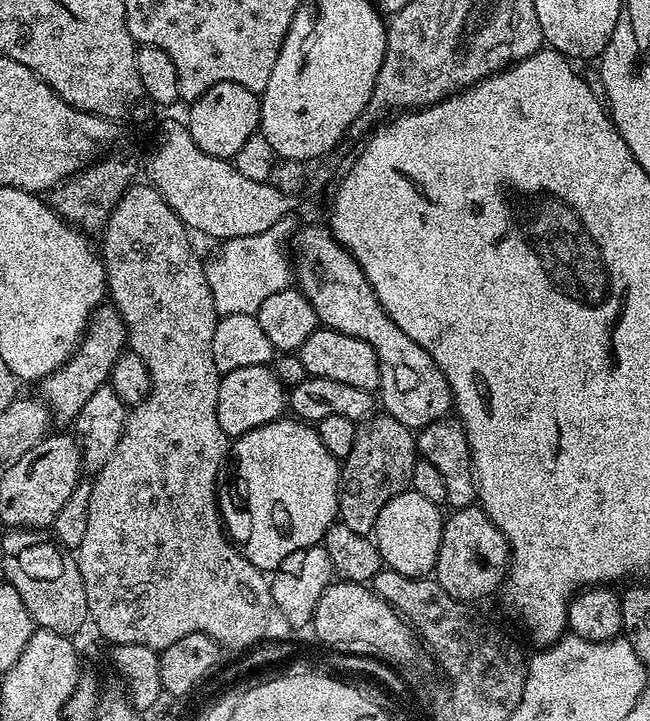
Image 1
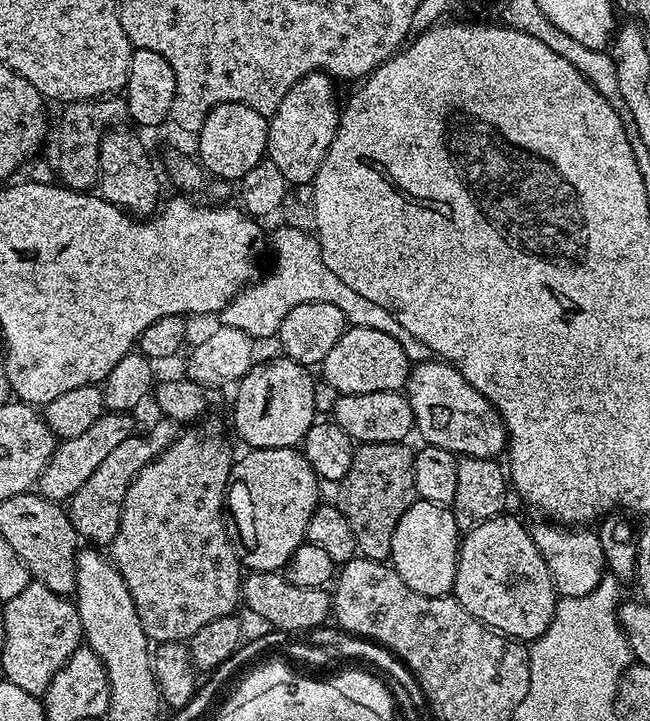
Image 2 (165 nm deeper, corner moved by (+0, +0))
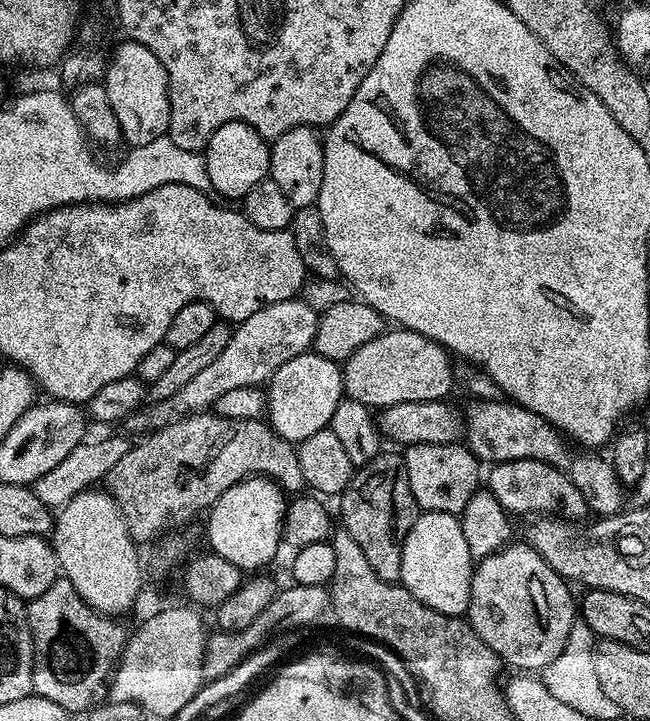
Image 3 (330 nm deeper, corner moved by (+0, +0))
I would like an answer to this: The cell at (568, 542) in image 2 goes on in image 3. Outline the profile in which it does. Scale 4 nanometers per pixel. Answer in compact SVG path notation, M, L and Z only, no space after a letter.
M515 460L514 462L506 462L505 464L494 464L491 465L487 469L486 472L486 488L487 491L492 492L494 494L494 498L498 498L498 502L504 508L504 511L511 514L513 517L519 518L519 516L524 516L527 512L536 512L532 514L539 514L544 518L559 518L561 520L566 520L569 522L580 522L585 518L584 515L589 515L590 509L588 503L586 502L586 498L582 494L582 490L578 490L578 486L574 486L574 482L571 478L569 478L564 472L560 472L554 466L550 466L546 462L542 462L541 460Z

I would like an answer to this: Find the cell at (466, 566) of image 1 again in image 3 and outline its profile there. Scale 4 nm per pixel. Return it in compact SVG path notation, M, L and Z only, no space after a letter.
M509 542L505 548L483 557L472 569L470 602L466 619L472 629L512 670L536 674L566 646L572 625L578 620L578 604L572 600L569 581L548 565L526 542Z

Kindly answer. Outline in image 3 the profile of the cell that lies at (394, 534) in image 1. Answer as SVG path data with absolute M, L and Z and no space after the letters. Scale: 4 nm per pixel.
M421 511L414 526L410 526L410 534L406 534L402 546L399 583L404 589L414 594L422 606L438 610L438 614L463 617L470 602L473 567L474 558L470 554L470 546L466 546L459 519L445 512Z

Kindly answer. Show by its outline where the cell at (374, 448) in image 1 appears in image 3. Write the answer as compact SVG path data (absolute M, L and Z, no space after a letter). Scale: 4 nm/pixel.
M384 450L369 464L357 467L352 481L340 493L338 503L340 503L339 523L341 520L344 523L341 524L343 531L348 532L350 538L354 538L354 542L358 542L366 562L370 562L370 570L374 570L374 574L378 574L378 578L382 578L386 582L397 583L402 574L402 546L404 545L404 539L406 534L410 534L410 526L414 526L418 515L416 499L410 490L410 482L406 478L403 455L396 453L395 456L394 453Z

